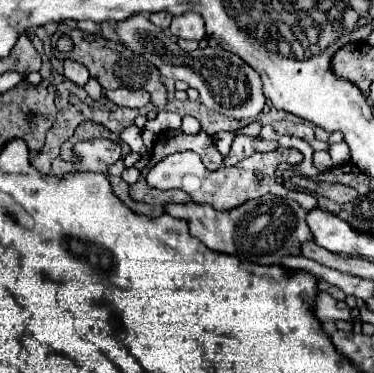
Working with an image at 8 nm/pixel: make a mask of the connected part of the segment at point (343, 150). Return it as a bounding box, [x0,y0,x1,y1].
[329,142,351,166]

